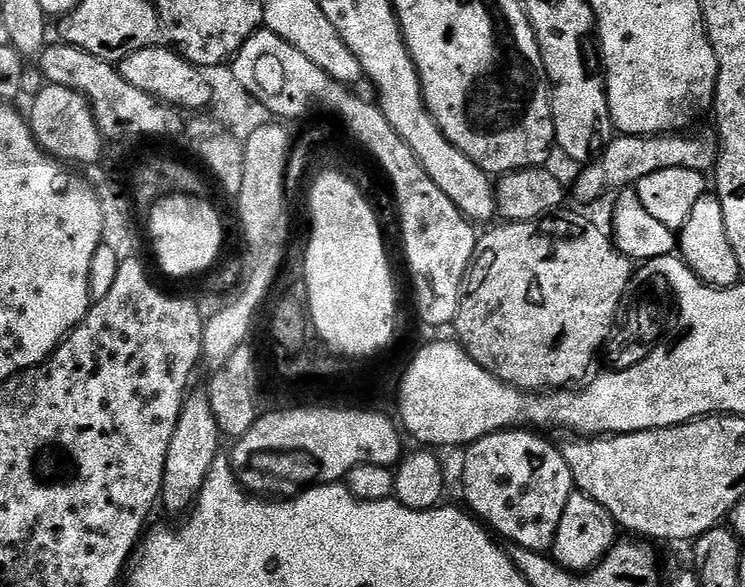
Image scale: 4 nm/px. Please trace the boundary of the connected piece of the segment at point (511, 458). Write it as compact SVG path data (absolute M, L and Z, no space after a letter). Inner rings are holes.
M509 430L495 432L467 445L465 452L468 453L464 456L464 496L468 499L467 507L497 537L505 536L509 545L544 554L551 549L558 522L562 522L562 510L566 510L566 502L572 497L574 485L570 466L566 466L566 458L562 458L559 447L540 436L543 435L532 430Z

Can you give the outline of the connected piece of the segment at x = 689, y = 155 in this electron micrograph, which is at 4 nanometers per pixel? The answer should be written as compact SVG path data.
M661 134L658 136L617 135L608 141L608 147L587 166L579 169L580 177L570 192L584 204L592 204L607 192L635 186L640 179L655 171L669 169L694 170L708 174L720 159L720 146L715 135L692 136L688 134Z

